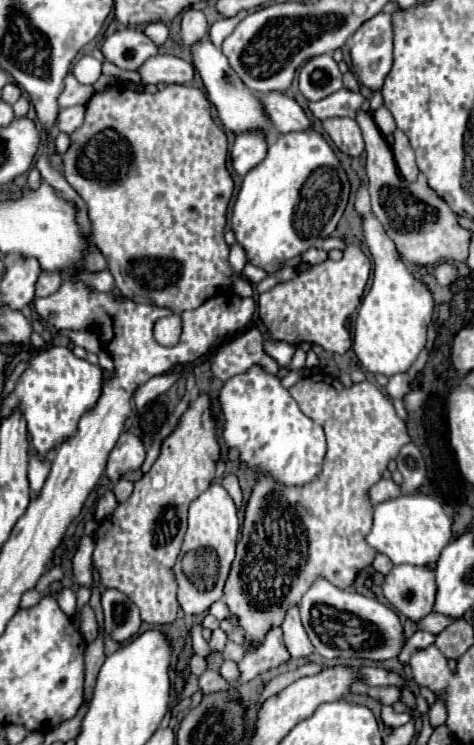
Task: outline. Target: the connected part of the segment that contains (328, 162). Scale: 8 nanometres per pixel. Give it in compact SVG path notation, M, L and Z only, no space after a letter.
M313 127L277 137L269 145L267 157L243 177L231 213L235 241L243 247L251 265L265 269L269 275L279 273L285 261L315 245L329 217L333 217L333 225L341 219L349 189L339 159Z

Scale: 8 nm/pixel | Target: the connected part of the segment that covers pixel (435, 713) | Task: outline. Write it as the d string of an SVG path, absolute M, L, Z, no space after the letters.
M437 695L435 703L431 705L431 709L429 709L429 721L431 721L431 725L433 725L433 727L445 725L445 721L447 721L447 709L445 709L443 695Z

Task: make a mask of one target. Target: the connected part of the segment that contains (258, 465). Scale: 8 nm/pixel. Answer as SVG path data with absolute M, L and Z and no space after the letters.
M251 367L245 375L233 375L219 389L223 413L223 441L239 451L239 461L261 477L269 475L285 487L303 487L321 473L327 443L323 427L315 425L281 385L279 375L265 373L263 367Z

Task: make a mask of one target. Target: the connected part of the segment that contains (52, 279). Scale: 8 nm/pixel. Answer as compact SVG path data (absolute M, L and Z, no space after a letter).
M45 271L39 275L37 279L37 291L35 291L35 297L47 297L51 293L55 293L61 285L61 275L57 275L57 271Z

